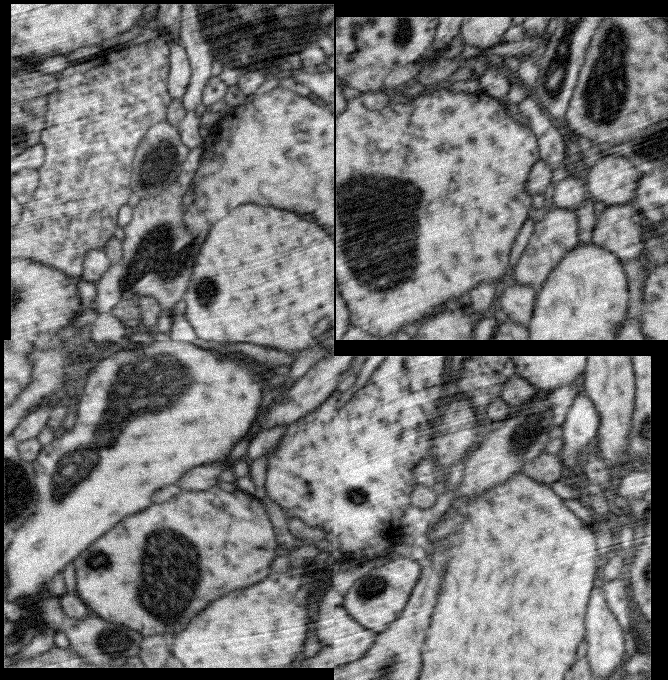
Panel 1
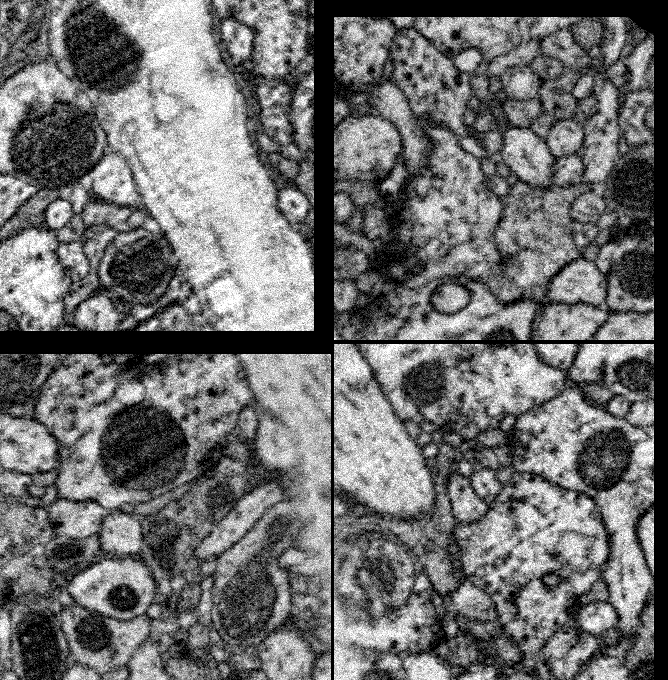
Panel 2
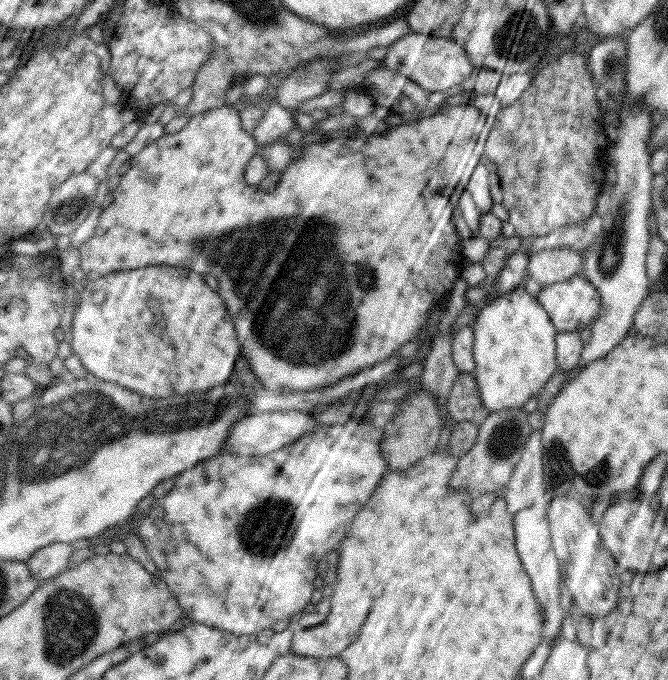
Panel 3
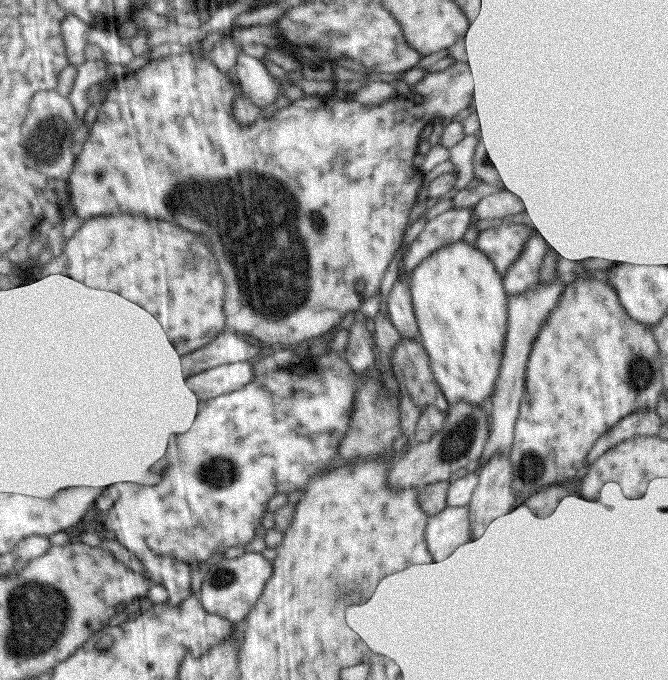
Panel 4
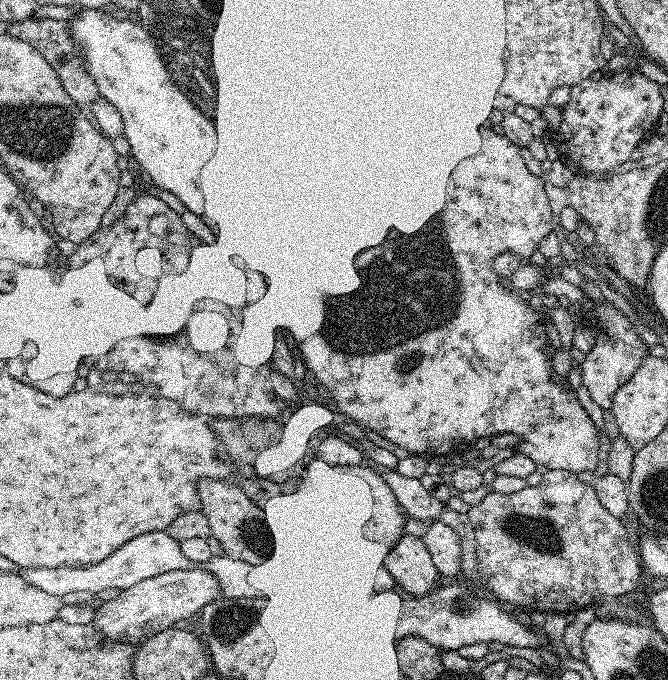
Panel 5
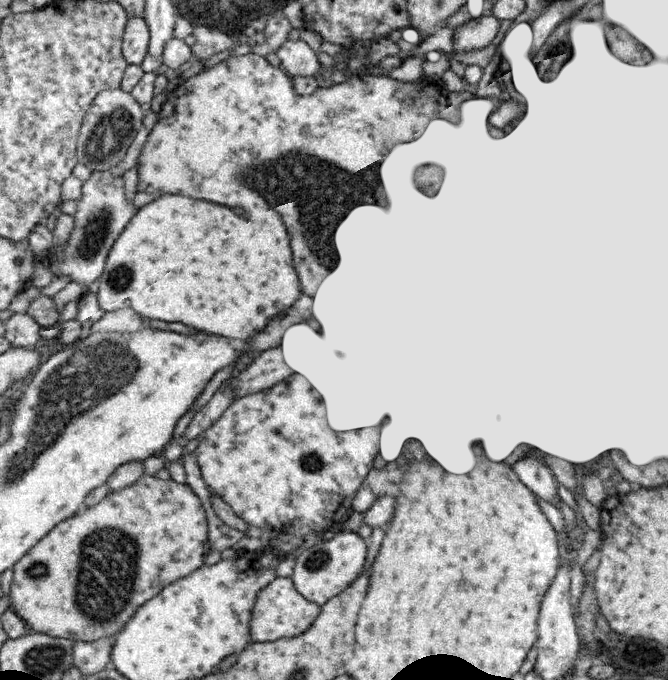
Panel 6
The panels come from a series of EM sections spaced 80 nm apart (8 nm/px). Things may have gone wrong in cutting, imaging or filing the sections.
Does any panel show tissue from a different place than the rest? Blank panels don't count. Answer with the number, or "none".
2

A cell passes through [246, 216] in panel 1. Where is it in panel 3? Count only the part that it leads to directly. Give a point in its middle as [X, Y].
[162, 331]

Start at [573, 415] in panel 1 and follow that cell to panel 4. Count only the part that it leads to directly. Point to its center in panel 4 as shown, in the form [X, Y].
[460, 491]

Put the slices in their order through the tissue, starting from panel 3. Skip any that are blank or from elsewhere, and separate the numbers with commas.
3, 5, 4, 6, 1

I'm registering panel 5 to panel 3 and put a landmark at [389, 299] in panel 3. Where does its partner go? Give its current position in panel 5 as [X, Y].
[377, 384]

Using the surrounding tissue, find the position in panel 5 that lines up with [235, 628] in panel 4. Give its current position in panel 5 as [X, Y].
[0, 363]

